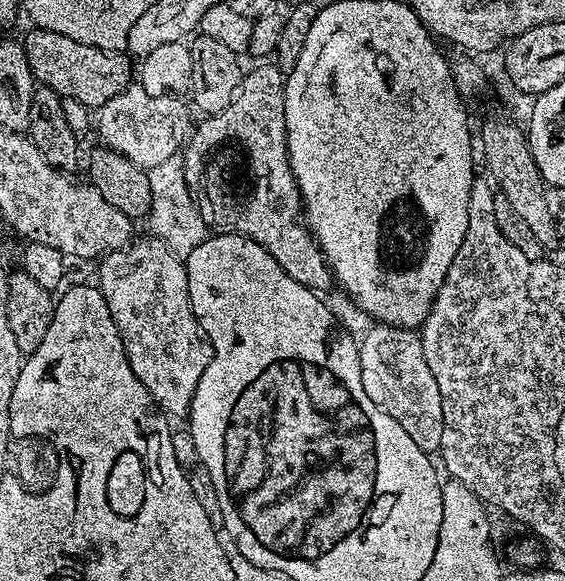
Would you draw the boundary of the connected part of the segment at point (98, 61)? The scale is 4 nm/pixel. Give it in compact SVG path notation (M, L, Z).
M37 28L31 31L31 34L24 38L24 45L35 83L52 88L52 92L56 92L61 98L80 100L80 104L99 108L131 85L131 59L125 53L92 48L88 44L71 40L68 36L60 36L60 32Z

